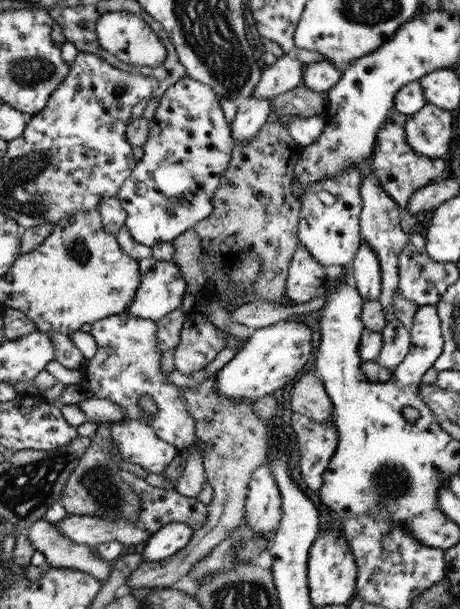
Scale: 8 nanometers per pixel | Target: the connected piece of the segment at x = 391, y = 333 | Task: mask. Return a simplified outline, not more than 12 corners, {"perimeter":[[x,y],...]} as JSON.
{"perimeter":[[392,319],[376,362],[394,370],[408,354],[410,330]]}

